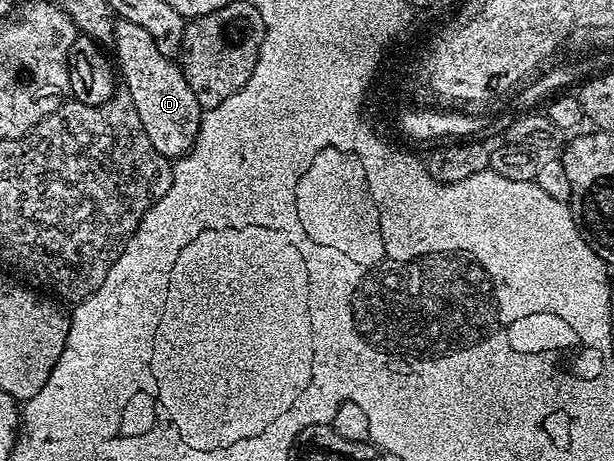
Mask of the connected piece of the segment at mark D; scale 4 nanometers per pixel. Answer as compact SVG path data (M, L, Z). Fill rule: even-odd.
M122 18L115 20L112 53L121 80L122 77L124 79L125 92L132 95L136 113L152 142L152 147L171 159L189 153L199 133L199 123L204 110L188 81L184 79L181 66L157 50L152 35L145 31L144 27Z

